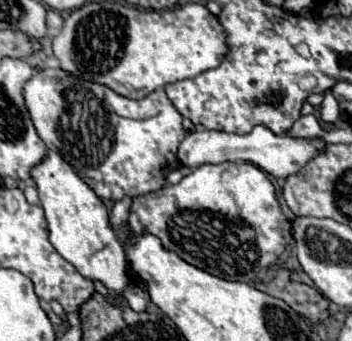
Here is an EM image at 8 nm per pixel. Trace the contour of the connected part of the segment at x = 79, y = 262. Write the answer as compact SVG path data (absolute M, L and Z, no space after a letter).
M47 150L43 162L31 168L31 178L37 184L41 206L45 210L49 226L49 242L55 250L69 260L85 278L103 282L115 294L123 294L129 284L127 260L121 240L109 222L109 210L97 198L97 194L87 186L73 168L53 150Z

